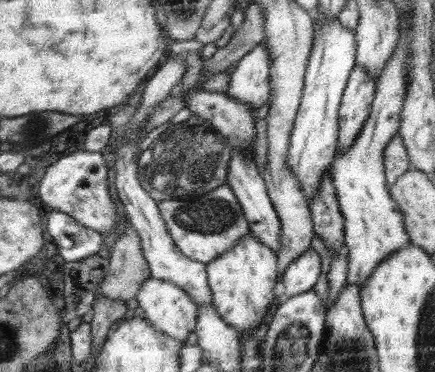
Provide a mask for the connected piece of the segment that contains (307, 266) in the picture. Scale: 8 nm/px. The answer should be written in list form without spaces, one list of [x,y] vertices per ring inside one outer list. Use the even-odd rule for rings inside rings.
[[[309,247],[283,273],[281,282],[285,287],[285,294],[287,297],[293,297],[313,289],[319,275],[321,275],[321,258],[312,247]]]

